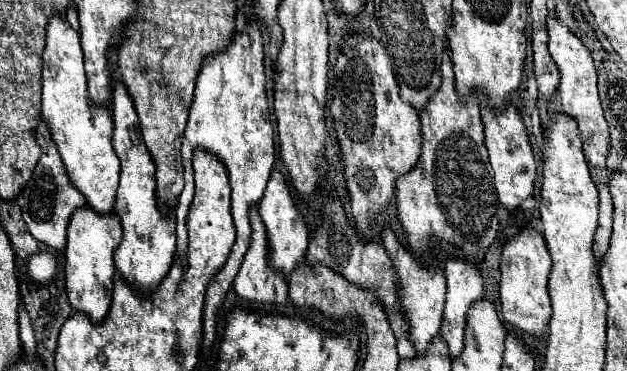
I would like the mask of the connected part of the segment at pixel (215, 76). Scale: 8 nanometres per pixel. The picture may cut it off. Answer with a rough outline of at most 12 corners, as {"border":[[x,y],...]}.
{"border":[[257,21],[203,61],[183,133],[177,251],[201,147],[229,171],[237,239],[205,299],[203,349],[273,171]]}

